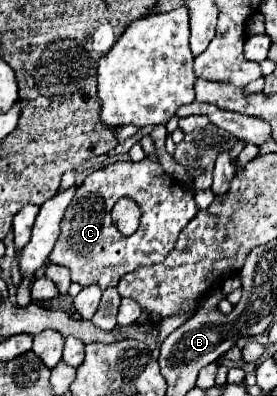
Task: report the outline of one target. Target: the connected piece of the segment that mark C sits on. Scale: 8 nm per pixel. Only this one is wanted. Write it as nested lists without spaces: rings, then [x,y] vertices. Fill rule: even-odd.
[[[145,157],[139,163],[133,163],[133,161],[111,163],[103,169],[89,173],[87,179],[77,187],[77,193],[75,193],[75,197],[73,197],[71,205],[67,207],[65,217],[61,221],[61,233],[55,243],[55,249],[49,255],[49,261],[55,265],[67,267],[71,271],[71,281],[75,281],[83,287],[91,285],[91,283],[97,283],[101,289],[117,287],[117,283],[123,275],[127,275],[139,267],[165,261],[169,251],[175,247],[179,233],[197,215],[197,211],[199,211],[199,207],[193,201],[193,191],[181,189],[179,181],[173,179],[171,175],[167,175],[157,161],[151,161],[149,157]],[[119,197],[131,197],[141,207],[142,216],[139,228],[129,237],[119,233],[111,221],[111,207],[115,205],[115,201]]]

